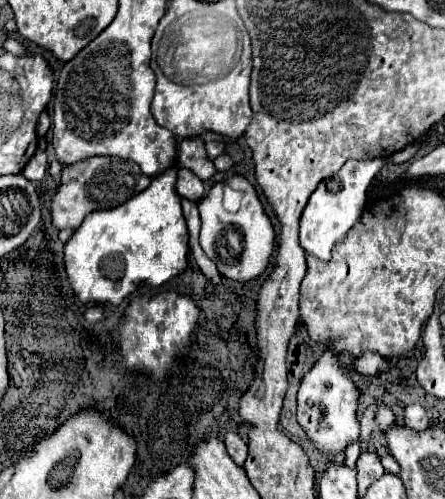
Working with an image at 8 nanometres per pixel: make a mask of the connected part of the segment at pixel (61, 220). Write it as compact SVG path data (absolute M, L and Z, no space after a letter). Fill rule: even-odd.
M93 156L89 160L69 164L63 168L61 186L51 202L53 226L57 230L63 228L77 230L89 212L115 208L133 198L135 194L139 194L141 190L145 190L149 182L151 178L143 174L133 160L123 160L117 156Z

